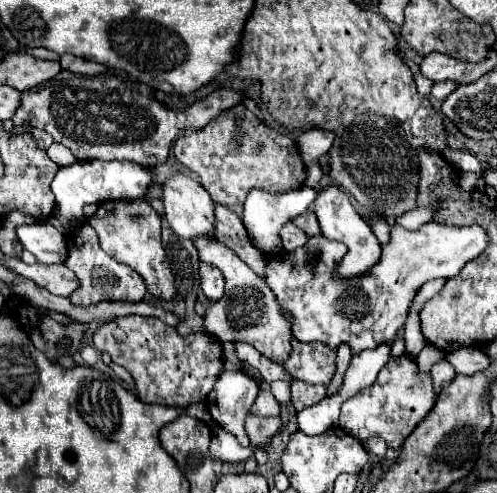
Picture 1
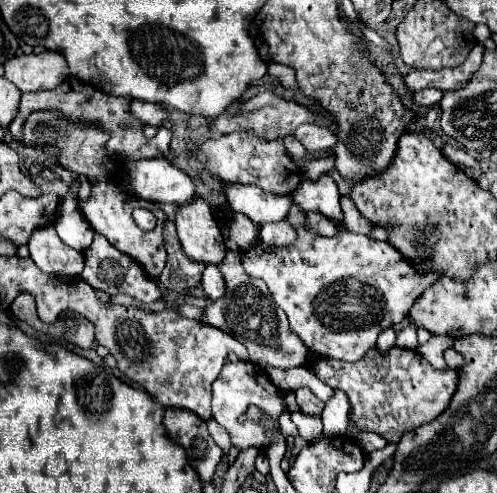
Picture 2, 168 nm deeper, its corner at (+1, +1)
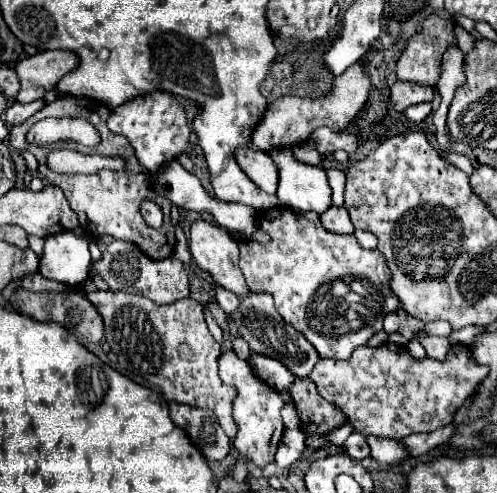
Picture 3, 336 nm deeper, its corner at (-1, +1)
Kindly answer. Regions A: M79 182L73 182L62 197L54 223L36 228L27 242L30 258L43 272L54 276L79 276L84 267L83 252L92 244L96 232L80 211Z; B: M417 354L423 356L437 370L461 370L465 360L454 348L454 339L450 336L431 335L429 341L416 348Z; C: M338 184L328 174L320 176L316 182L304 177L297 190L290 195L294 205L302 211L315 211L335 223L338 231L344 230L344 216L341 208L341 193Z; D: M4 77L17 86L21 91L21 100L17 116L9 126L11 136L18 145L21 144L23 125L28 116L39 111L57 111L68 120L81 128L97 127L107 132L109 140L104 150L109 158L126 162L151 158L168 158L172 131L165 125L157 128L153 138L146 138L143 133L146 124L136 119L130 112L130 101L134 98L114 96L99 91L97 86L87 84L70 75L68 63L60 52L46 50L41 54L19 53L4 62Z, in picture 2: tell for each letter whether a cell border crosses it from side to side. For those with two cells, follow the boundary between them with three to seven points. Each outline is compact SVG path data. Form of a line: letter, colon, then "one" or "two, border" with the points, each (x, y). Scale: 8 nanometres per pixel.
A: two, border (52, 225), (56, 233), (70, 247), (82, 253)
B: two, border (453, 347), (449, 346), (443, 352), (443, 358), (448, 368)
C: one
D: two, border (69, 75), (50, 89), (22, 93)

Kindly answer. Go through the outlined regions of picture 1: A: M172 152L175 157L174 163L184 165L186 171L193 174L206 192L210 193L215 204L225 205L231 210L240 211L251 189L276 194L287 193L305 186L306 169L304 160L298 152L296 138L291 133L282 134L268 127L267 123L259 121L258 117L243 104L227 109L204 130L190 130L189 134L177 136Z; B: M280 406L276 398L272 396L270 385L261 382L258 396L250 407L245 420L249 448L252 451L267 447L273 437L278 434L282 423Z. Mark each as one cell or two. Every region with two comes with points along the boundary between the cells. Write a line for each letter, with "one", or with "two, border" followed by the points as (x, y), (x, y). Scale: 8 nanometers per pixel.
A: one
B: two, border (248, 414), (264, 417), (279, 416)

